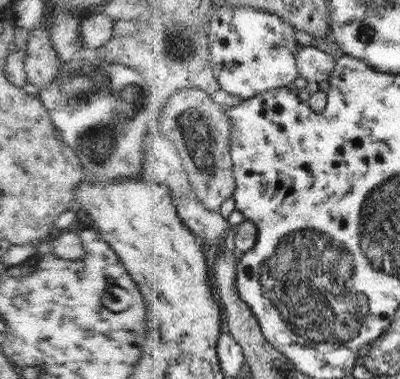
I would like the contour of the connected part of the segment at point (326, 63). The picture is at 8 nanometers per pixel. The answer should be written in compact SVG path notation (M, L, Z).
M302 46L298 53L298 64L302 77L307 81L327 81L332 78L338 64L338 57L315 46Z

